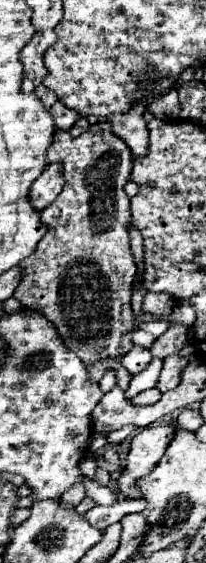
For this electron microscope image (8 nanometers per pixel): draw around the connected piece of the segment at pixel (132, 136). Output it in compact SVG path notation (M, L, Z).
M138 103L130 113L118 113L108 117L114 135L118 135L132 151L134 157L144 157L148 153L148 127L144 121L144 105Z

